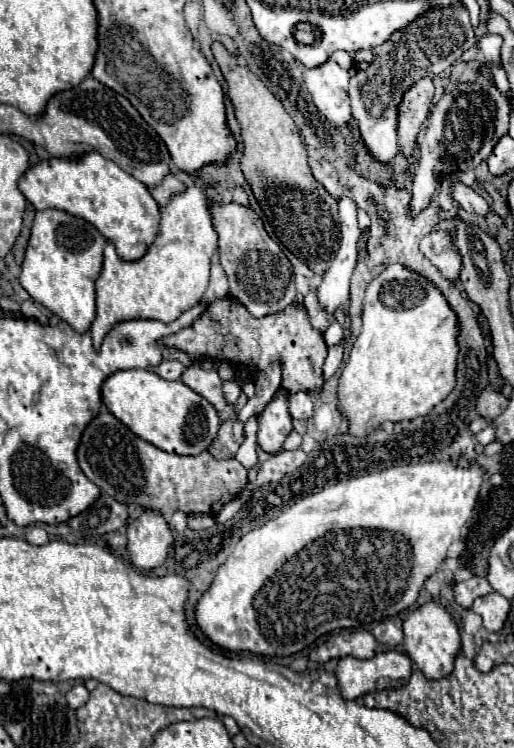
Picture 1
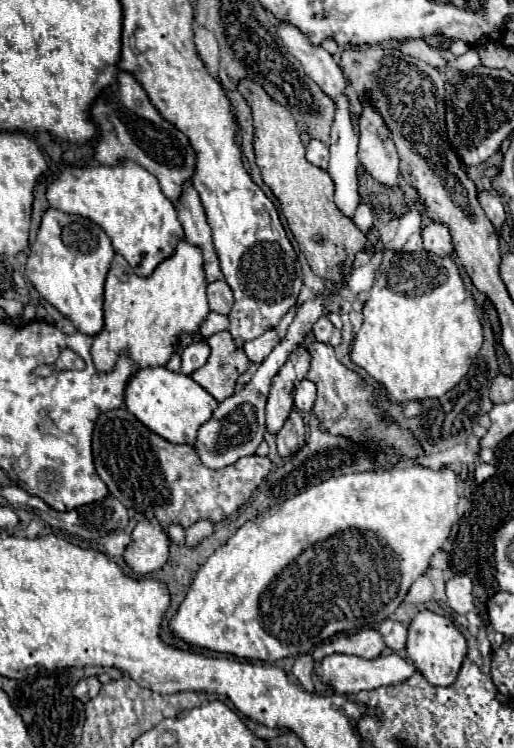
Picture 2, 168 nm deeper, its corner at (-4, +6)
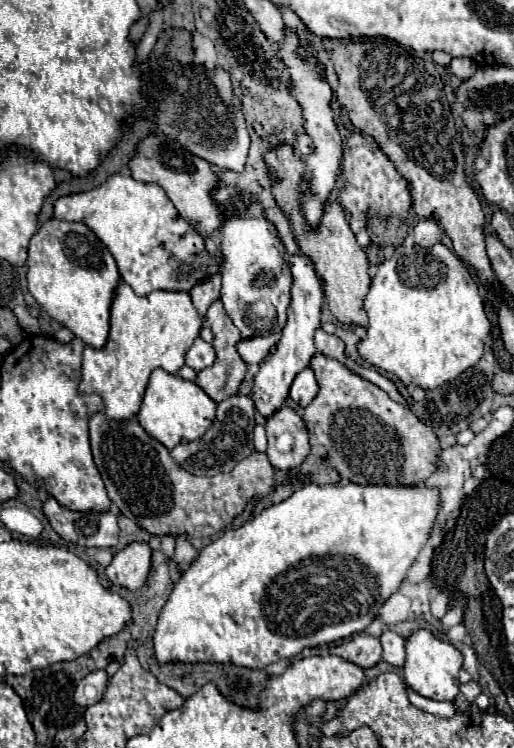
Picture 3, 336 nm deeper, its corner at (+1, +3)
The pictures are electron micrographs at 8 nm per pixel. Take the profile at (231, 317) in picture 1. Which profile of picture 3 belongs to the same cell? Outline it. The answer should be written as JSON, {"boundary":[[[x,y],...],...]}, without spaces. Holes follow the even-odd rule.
{"boundary":[[[314,355],[312,369],[316,373],[320,393],[302,409],[302,419],[310,433],[310,445],[322,445],[326,449],[328,467],[336,469],[342,479],[356,483],[356,485],[402,485],[402,487],[416,487],[422,485],[432,471],[438,469],[440,457],[440,439],[436,433],[424,425],[406,405],[400,405],[388,397],[380,387],[368,383],[360,375],[352,373],[348,367],[338,363],[336,359]]]}

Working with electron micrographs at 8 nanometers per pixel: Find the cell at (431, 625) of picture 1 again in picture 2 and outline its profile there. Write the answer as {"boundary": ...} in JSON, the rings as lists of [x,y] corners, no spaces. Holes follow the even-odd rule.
{"boundary":[[[421,610],[413,622],[409,624],[409,640],[407,640],[407,656],[415,664],[415,668],[431,682],[433,686],[449,686],[455,682],[461,662],[467,654],[467,640],[455,628],[455,624],[431,610]]]}

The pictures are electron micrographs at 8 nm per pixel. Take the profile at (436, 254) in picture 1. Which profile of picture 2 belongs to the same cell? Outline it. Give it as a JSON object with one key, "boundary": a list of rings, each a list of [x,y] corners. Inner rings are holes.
{"boundary":[[[429,222],[423,228],[423,246],[427,252],[433,252],[437,256],[449,256],[455,250],[451,232],[447,230],[445,224],[439,222]]]}

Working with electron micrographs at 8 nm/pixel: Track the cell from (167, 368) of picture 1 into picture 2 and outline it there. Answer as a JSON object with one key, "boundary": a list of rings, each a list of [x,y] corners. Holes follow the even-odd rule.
{"boundary":[[[205,340],[183,348],[181,350],[181,374],[191,374],[197,368],[201,368],[207,362],[209,352],[211,350],[209,350],[209,344]]]}

